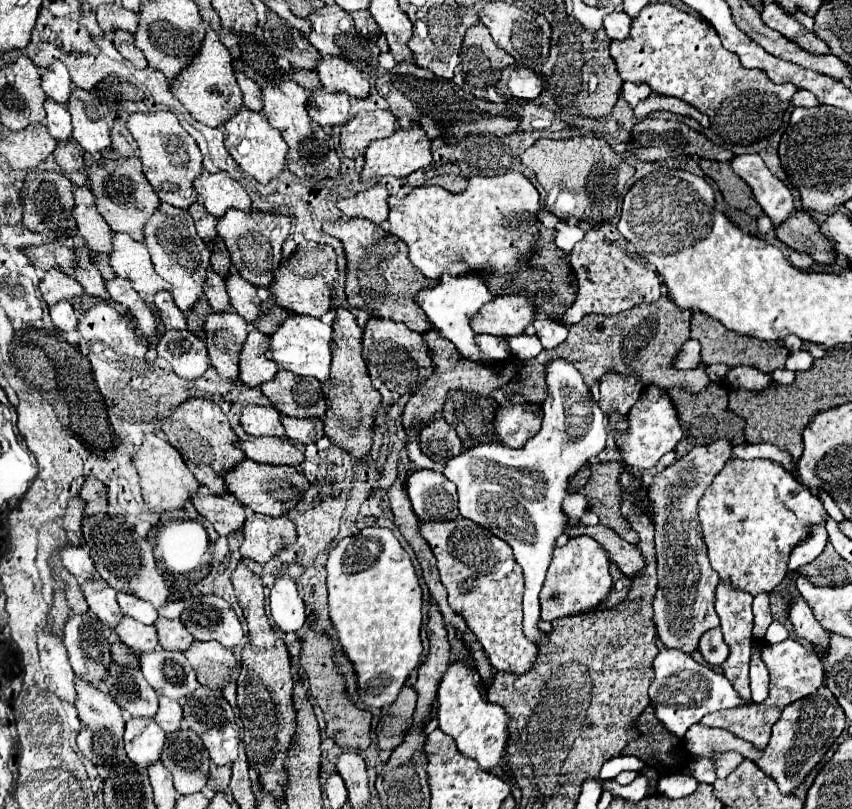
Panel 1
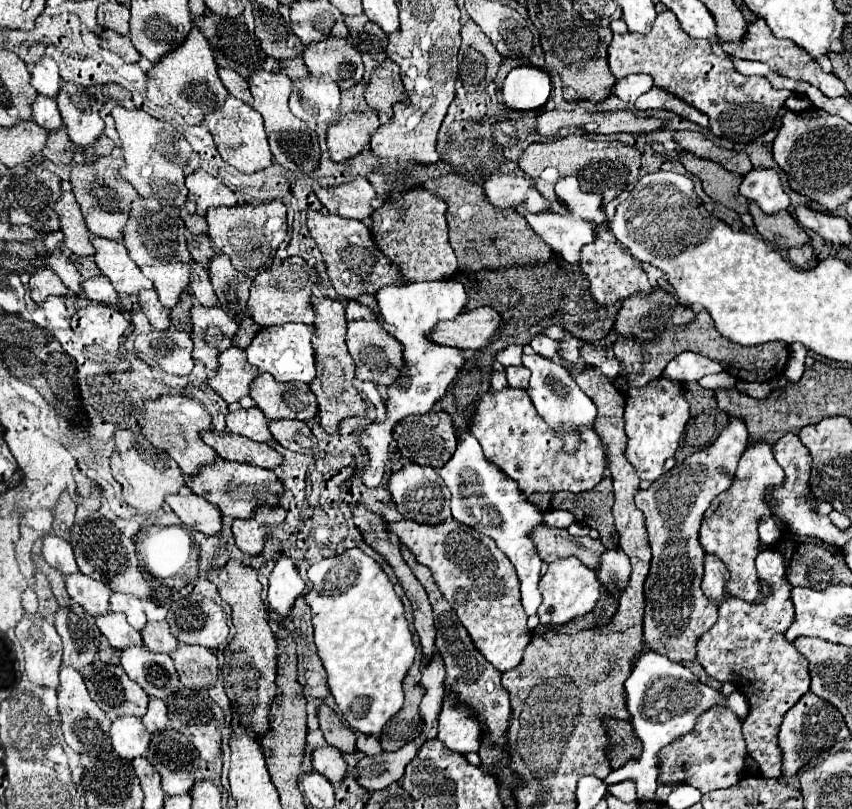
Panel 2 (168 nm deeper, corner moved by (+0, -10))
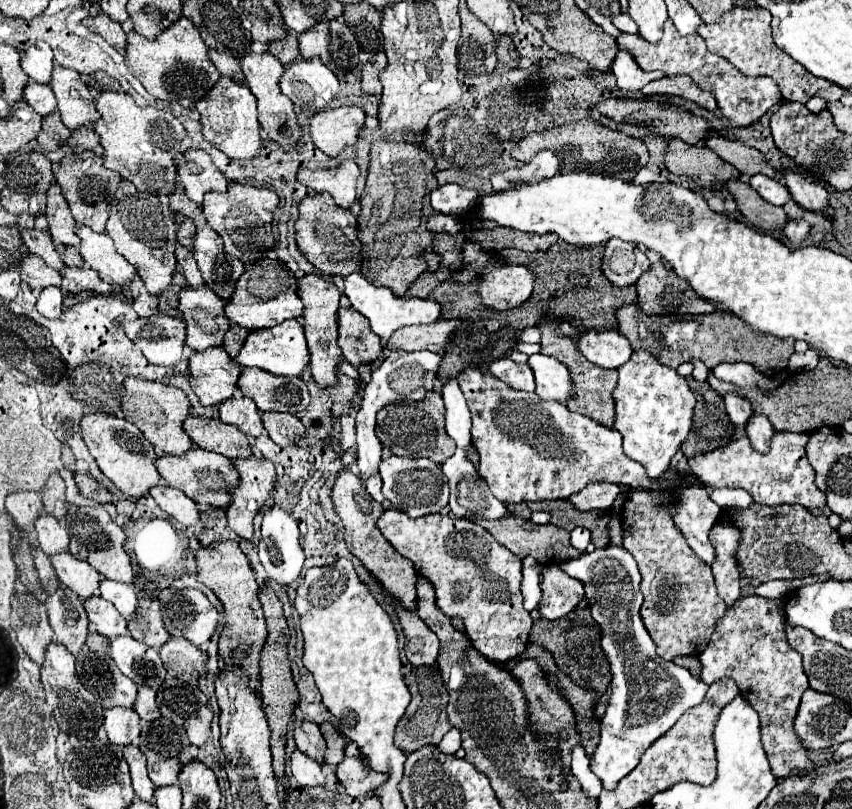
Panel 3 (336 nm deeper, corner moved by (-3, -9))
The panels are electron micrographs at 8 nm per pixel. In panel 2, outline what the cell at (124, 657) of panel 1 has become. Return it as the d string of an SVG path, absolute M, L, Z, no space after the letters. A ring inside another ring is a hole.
M101 638L101 646L99 646L97 656L107 664L119 664L119 652L115 648L111 648L109 642L105 642L105 638Z

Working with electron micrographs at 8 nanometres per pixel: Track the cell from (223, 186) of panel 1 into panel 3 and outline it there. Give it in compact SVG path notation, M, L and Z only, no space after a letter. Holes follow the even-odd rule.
M186 149L184 151L184 163L178 163L178 177L184 185L186 195L202 205L204 195L210 191L226 193L228 181L218 171L218 167L210 161L210 157L200 149Z

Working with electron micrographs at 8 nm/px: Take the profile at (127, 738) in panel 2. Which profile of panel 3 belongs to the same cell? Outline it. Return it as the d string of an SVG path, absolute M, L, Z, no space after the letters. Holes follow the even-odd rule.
M112 707L104 713L104 729L108 733L108 739L114 745L126 747L126 745L138 743L142 725L140 725L140 717L134 709Z

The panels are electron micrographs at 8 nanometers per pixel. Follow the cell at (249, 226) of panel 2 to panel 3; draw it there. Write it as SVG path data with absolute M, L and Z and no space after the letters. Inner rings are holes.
M230 183L228 193L208 193L204 197L204 217L208 225L224 239L224 253L228 259L238 259L244 265L254 265L276 245L272 233L272 219L278 209L278 195L268 189L250 187L244 183Z

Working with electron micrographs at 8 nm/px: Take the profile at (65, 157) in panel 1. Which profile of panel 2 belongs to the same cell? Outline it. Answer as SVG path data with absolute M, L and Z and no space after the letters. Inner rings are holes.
M61 126L61 130L49 132L43 156L47 160L55 162L55 164L71 164L75 150L77 150L77 146L73 146L73 142L69 140L69 136L65 134L65 128Z

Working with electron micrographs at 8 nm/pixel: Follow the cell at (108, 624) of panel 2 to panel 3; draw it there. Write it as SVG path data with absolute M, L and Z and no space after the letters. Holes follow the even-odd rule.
M90 597L88 601L84 601L84 609L88 613L90 623L100 635L108 639L128 635L128 621L118 613L118 609L110 601L102 597Z

